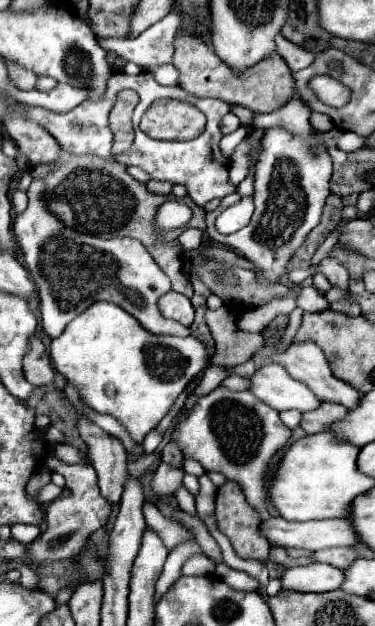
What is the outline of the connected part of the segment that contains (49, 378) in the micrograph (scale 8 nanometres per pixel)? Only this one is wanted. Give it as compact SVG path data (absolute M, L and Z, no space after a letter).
M37 334L31 336L27 358L23 358L23 370L25 370L25 378L33 386L47 386L47 384L53 386L55 384L55 372L51 366L51 358L47 354L43 340Z

